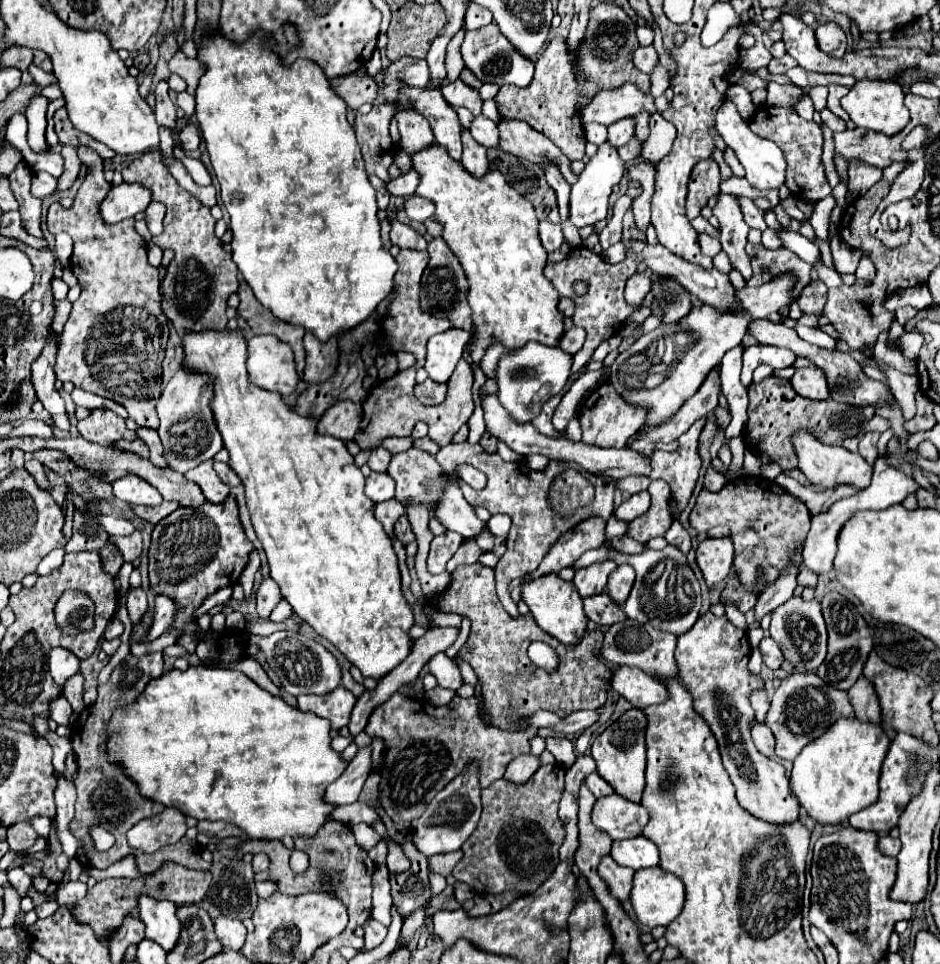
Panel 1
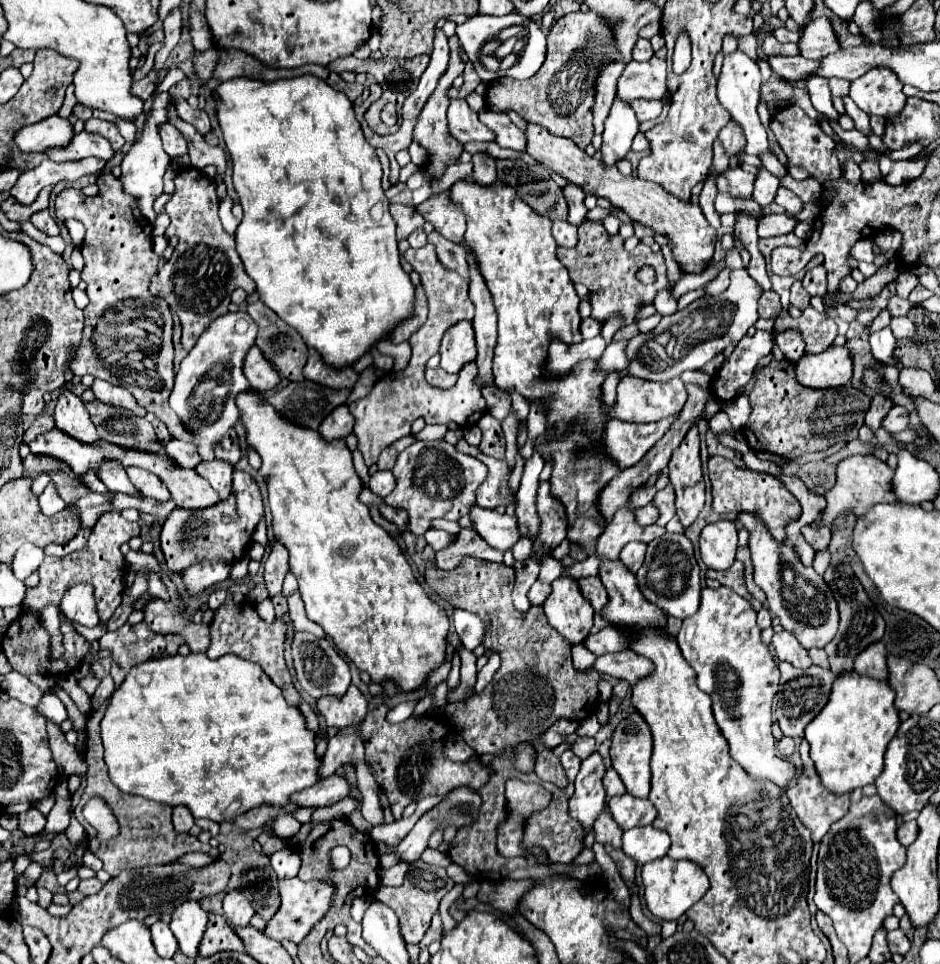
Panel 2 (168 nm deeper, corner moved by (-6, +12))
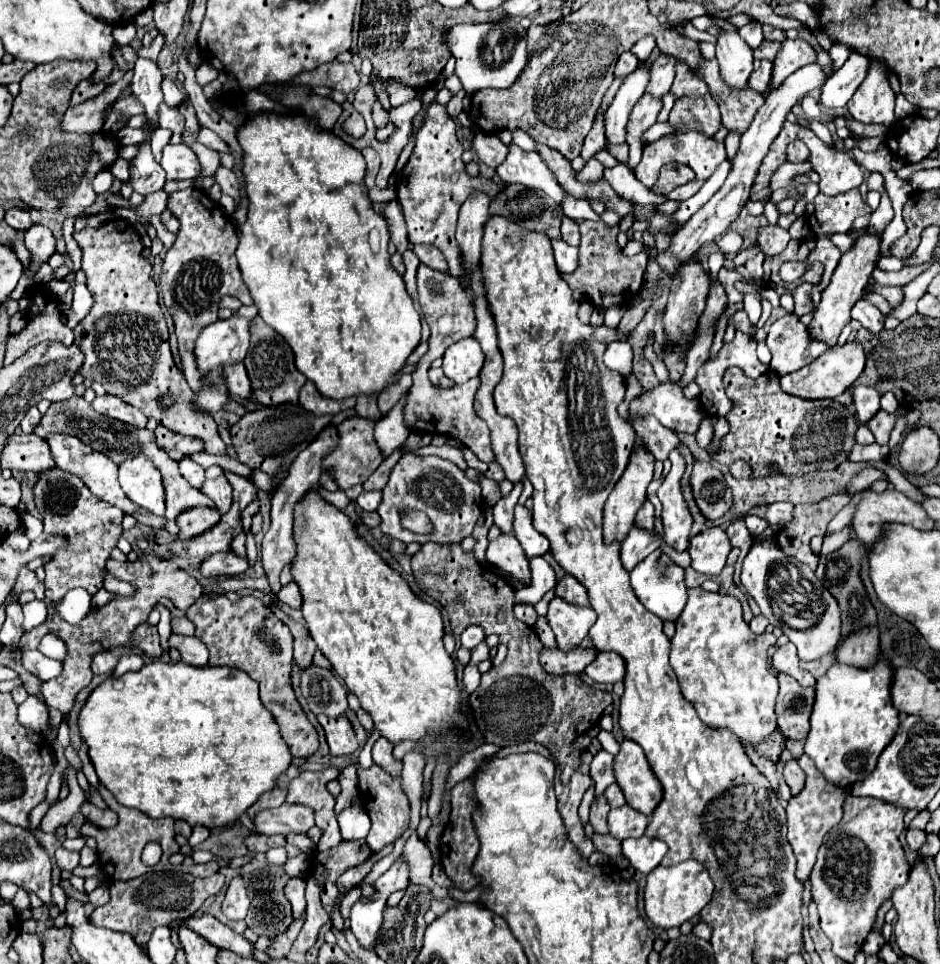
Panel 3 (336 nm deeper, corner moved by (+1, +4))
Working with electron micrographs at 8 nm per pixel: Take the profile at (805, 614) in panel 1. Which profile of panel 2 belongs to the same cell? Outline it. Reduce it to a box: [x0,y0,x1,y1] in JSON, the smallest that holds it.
[737,513,839,649]

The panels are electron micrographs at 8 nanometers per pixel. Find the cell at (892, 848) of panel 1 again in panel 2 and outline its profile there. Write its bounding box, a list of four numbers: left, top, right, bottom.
[897,821,917,845]

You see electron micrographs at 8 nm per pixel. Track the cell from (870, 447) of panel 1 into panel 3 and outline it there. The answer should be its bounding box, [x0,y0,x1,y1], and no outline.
[852,385,880,425]

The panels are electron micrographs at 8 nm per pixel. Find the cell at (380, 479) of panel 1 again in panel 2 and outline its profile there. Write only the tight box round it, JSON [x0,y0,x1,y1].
[369,471,395,497]

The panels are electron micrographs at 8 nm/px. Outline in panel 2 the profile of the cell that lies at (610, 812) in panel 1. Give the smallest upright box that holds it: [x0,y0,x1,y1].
[609,793,657,829]

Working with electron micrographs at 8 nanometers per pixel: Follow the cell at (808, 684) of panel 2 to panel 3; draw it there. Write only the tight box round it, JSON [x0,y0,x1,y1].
[776,673,814,741]

